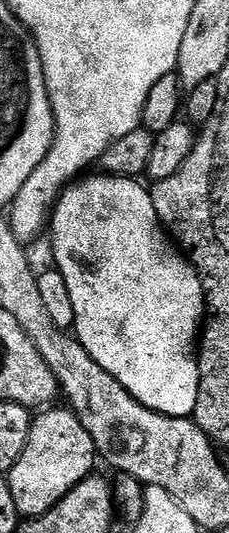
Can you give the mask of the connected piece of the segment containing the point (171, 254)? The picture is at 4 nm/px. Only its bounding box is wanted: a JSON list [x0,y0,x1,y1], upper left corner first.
[51,175,205,418]

